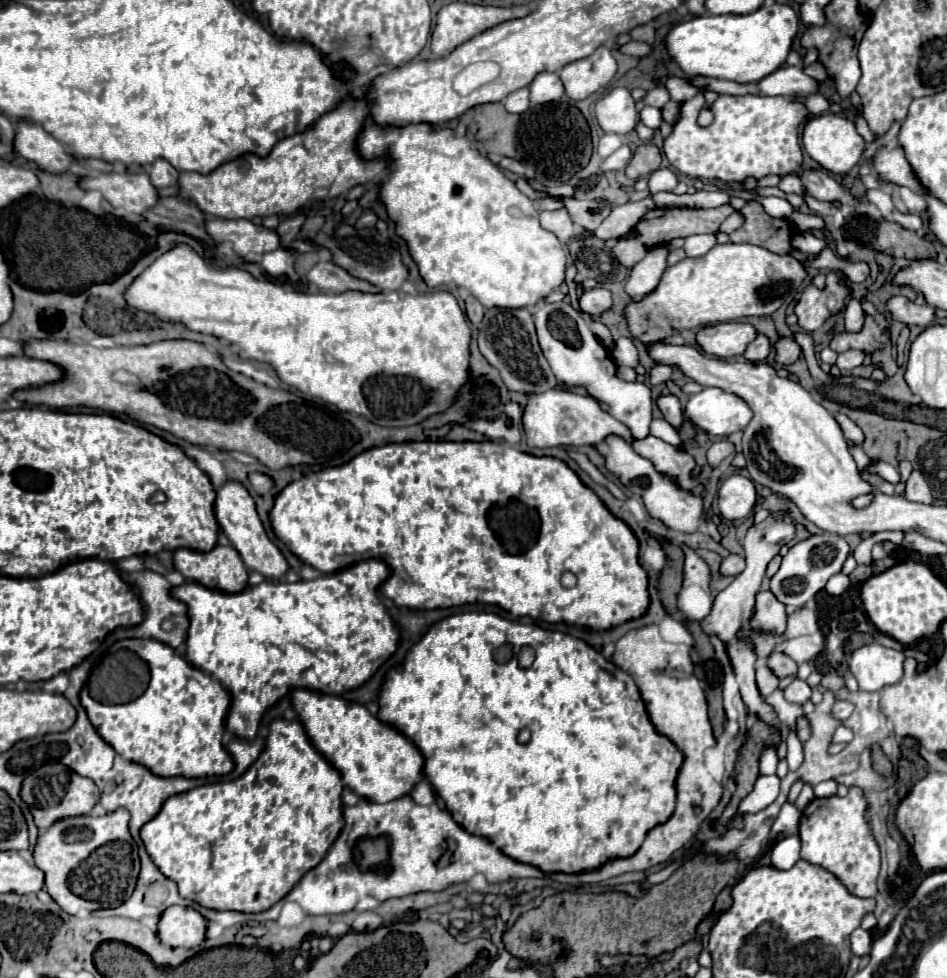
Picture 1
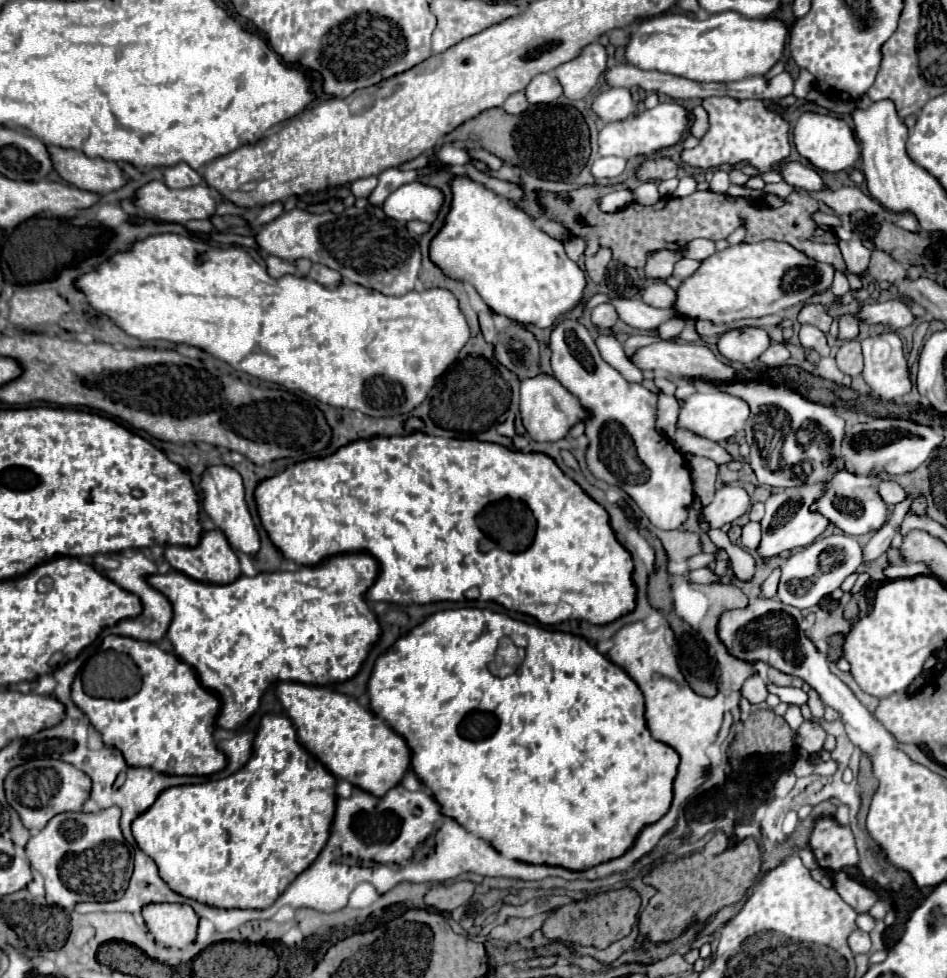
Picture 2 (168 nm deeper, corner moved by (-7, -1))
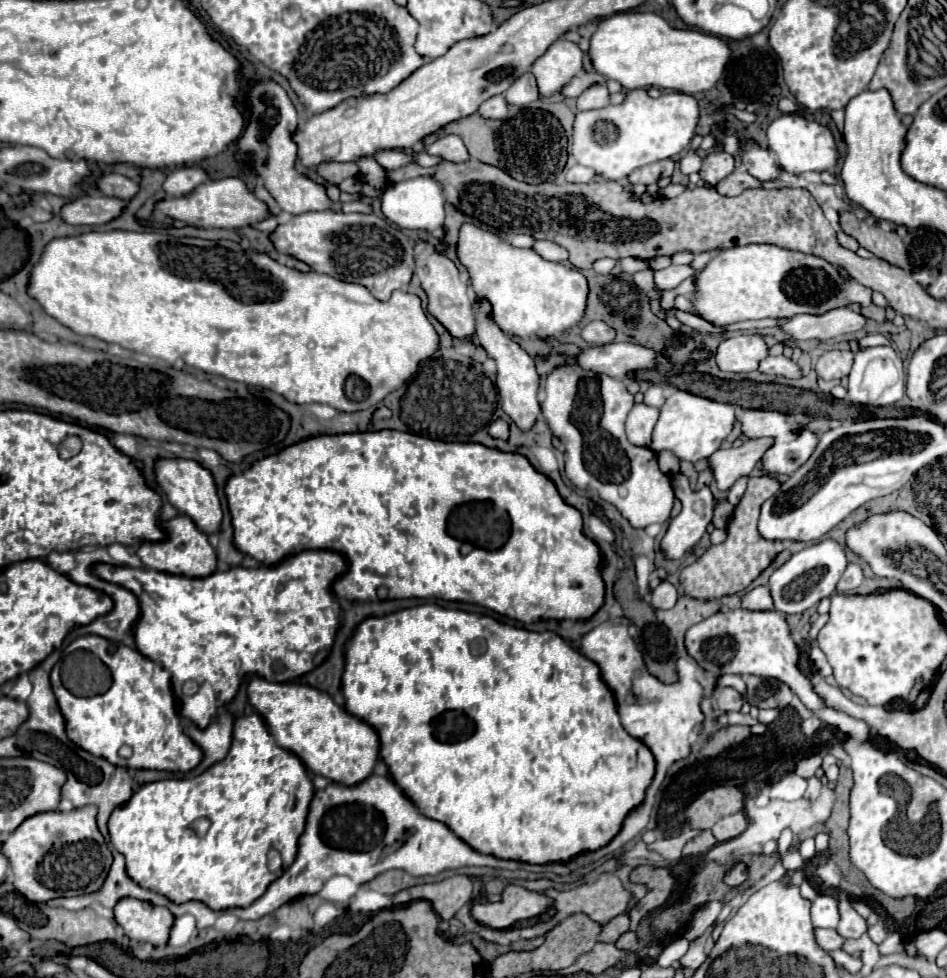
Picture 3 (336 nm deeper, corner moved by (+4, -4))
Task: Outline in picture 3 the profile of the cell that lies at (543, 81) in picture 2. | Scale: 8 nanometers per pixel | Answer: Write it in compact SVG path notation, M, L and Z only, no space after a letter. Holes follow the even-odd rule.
M530 72L524 74L524 78L518 78L506 90L504 98L508 100L508 104L514 104L514 106L526 106L526 104L538 100L540 92L538 92L538 86L536 86L536 78Z

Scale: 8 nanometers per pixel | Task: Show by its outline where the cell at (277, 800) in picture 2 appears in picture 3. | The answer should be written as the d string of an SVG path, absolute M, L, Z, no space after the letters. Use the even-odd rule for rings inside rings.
M250 714L234 722L232 748L222 762L196 778L160 780L140 786L126 806L112 812L108 830L114 848L126 856L128 876L142 888L158 892L176 904L198 900L212 910L246 908L282 874L268 870L268 852L272 848L282 854L286 866L296 860L298 838L304 832L312 798L314 784L300 758L274 742L260 714ZM198 818L210 820L210 828L202 838L192 830L192 822Z

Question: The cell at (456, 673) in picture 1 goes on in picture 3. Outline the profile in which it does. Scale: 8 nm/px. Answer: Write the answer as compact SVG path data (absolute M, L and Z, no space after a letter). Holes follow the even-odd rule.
M424 604L424 606L416 606L416 608L406 608L382 618L366 618L354 632L354 636L350 638L348 646L346 646L346 668L344 668L344 676L342 676L342 692L346 696L346 710L368 722L380 736L380 756L382 760L388 764L390 774L394 778L394 782L404 790L404 794L408 798L412 798L412 802L416 802L416 806L432 820L444 822L458 838L462 838L468 846L472 846L476 852L480 854L490 854L496 858L506 858L506 860L518 860L518 862L528 862L528 864L552 864L552 862L570 862L576 856L584 854L584 852L594 852L598 848L604 848L606 844L612 842L612 838L620 832L626 816L638 808L644 798L646 798L646 790L652 784L652 778L656 774L656 760L654 754L636 738L632 738L624 726L620 724L620 716L618 716L618 708L616 708L616 700L614 700L614 692L610 690L610 686L602 680L600 668L596 662L588 660L584 654L576 652L564 638L560 638L554 632L528 632L528 630L520 630L512 626L512 634L502 634L502 630L498 630L498 620L490 618L490 616L482 616L482 614L472 614L472 612L464 612L464 610L448 610L448 608L440 608L436 604Z

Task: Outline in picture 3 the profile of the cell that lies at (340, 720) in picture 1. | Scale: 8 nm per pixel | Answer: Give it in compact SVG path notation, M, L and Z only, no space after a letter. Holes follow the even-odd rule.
M252 678L248 698L266 720L276 742L296 754L310 772L344 786L358 786L374 774L380 758L378 734L370 724L336 706L326 692L306 684L276 684L264 678Z

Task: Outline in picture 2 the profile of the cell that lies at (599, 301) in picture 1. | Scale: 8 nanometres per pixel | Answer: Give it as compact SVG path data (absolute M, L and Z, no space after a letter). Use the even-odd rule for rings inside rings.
M597 305L593 311L591 311L591 321L595 327L601 327L601 329L611 329L615 323L617 323L619 315L615 311L613 305Z

